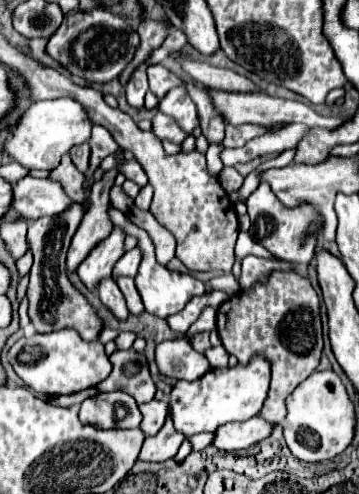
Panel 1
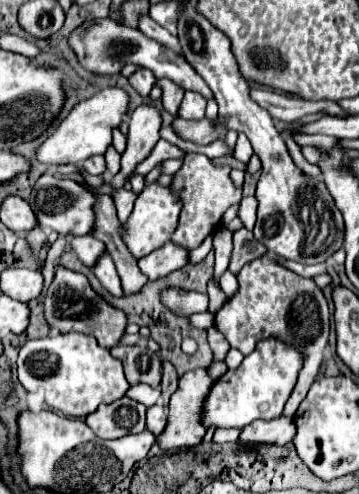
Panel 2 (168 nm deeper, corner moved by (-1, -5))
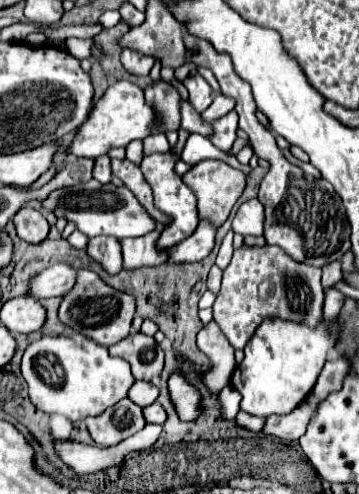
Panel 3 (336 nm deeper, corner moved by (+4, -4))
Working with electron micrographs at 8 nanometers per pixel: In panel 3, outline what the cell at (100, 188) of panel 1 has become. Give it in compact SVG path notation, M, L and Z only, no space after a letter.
M156 81L144 89L146 103L152 105L156 113L156 123L152 125L154 133L178 131L178 91L166 81Z

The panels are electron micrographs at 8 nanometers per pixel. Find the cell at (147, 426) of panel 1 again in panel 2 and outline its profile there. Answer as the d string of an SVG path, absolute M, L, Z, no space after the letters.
M155 404L155 406L147 408L147 428L149 428L155 436L163 432L165 424L167 424L167 412L165 412L165 408L163 408L161 404Z

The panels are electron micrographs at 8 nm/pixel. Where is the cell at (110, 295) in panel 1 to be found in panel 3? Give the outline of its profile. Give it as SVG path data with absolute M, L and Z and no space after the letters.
M92 237L86 253L108 273L116 275L122 269L122 253L118 247L118 241L112 237Z

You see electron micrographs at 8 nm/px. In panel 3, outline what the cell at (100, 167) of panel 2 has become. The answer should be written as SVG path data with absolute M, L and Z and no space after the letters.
M104 155L104 157L98 157L94 159L94 169L92 169L92 177L98 179L100 183L108 183L110 181L110 157Z

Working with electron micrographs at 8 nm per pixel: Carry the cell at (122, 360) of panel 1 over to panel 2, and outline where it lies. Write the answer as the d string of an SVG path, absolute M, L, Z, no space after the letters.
M115 346L111 354L119 358L125 366L125 376L131 386L135 384L149 384L159 386L161 382L161 360L155 352L141 346Z

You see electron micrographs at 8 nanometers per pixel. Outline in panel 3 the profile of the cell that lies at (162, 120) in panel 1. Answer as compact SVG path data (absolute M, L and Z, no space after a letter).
M230 111L228 115L214 119L210 125L212 125L212 137L208 137L210 143L222 151L228 151L236 139L236 125L238 125L236 113Z

